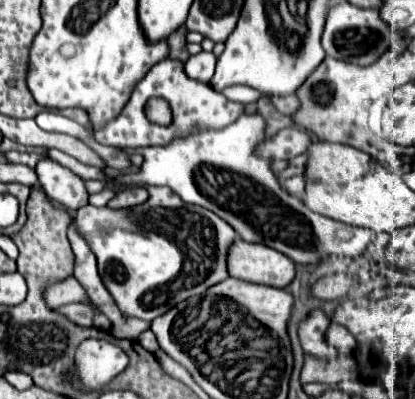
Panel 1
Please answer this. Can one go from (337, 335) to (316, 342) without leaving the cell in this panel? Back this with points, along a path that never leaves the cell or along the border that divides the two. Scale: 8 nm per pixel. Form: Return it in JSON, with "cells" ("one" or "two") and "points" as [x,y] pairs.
{"cells":"two","points":[[333,322],[329,326],[329,329],[326,333],[327,342],[329,342],[331,346],[337,348],[341,356]]}

